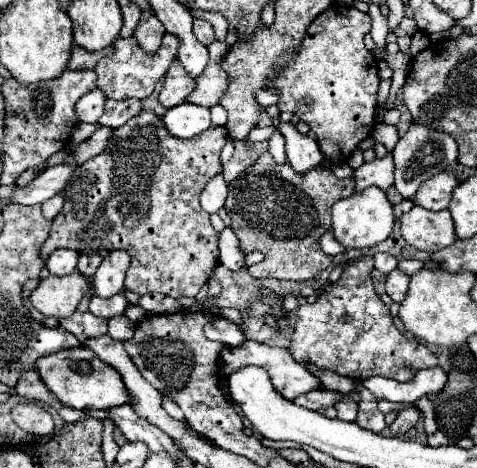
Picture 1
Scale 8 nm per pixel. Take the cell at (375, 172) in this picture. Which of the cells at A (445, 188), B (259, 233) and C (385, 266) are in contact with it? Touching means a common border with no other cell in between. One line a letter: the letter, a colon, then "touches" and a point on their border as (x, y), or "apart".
A: apart
B: touches (355, 183)
C: apart

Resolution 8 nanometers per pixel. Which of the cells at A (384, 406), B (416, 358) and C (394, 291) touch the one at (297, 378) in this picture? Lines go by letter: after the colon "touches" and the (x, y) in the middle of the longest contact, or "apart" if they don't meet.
A: apart
B: touches (296, 358)
C: apart

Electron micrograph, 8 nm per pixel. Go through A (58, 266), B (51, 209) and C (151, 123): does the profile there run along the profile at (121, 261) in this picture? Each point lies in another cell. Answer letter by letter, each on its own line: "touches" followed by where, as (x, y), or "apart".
A: apart
B: apart
C: touches (129, 264)

